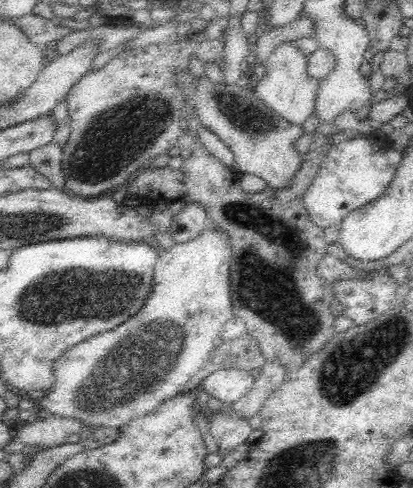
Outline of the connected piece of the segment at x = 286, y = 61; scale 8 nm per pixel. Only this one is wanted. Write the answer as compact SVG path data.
M292 41L284 42L265 60L265 74L253 88L253 93L266 107L280 114L280 117L292 125L301 125L312 114L316 90L319 89L320 80L308 77L306 62L307 56L297 50Z

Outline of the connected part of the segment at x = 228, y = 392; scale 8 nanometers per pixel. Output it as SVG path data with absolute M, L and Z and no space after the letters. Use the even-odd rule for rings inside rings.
M222 369L212 372L200 382L200 389L220 402L230 404L246 396L253 387L255 378L249 371Z

